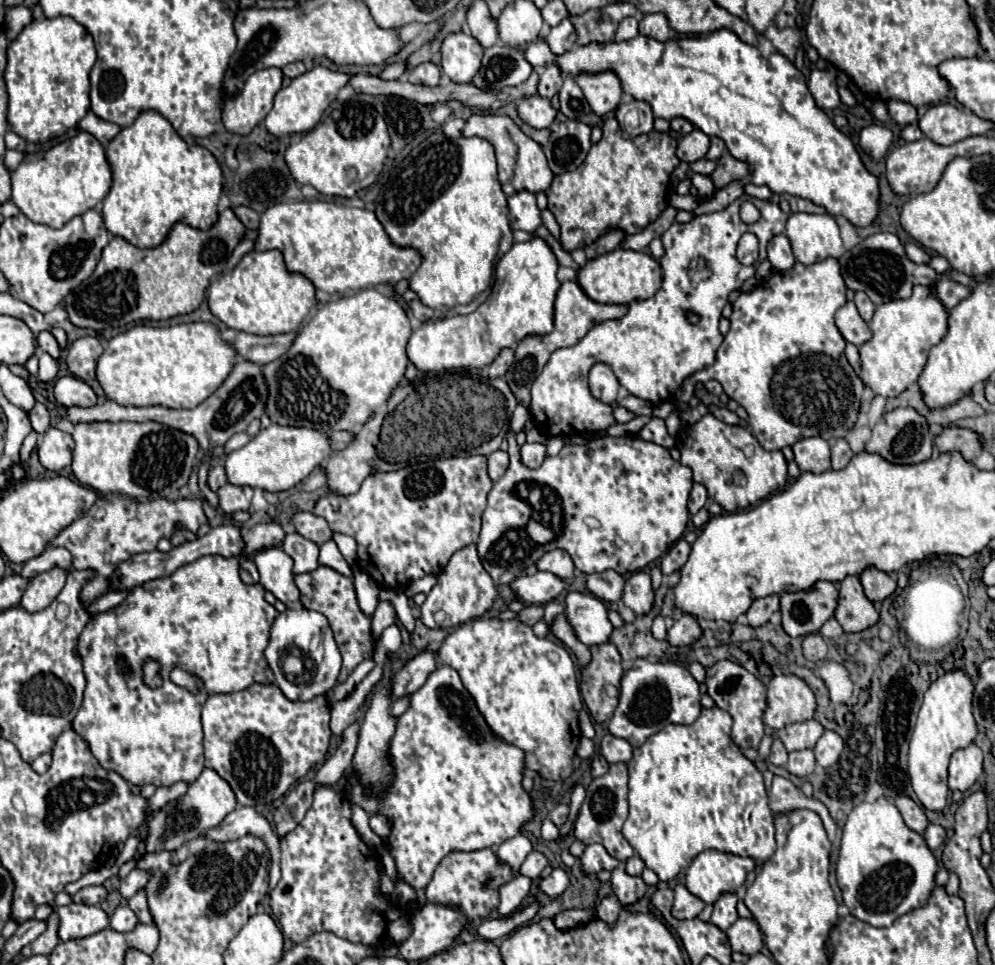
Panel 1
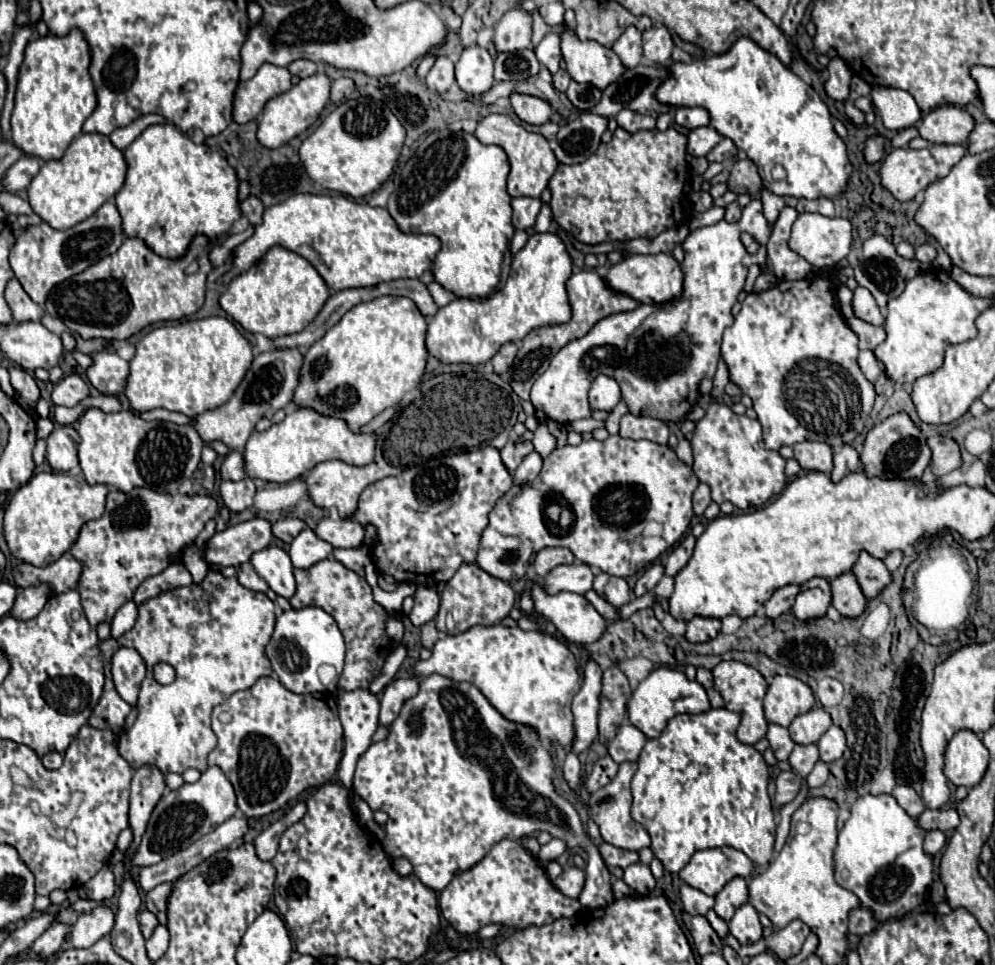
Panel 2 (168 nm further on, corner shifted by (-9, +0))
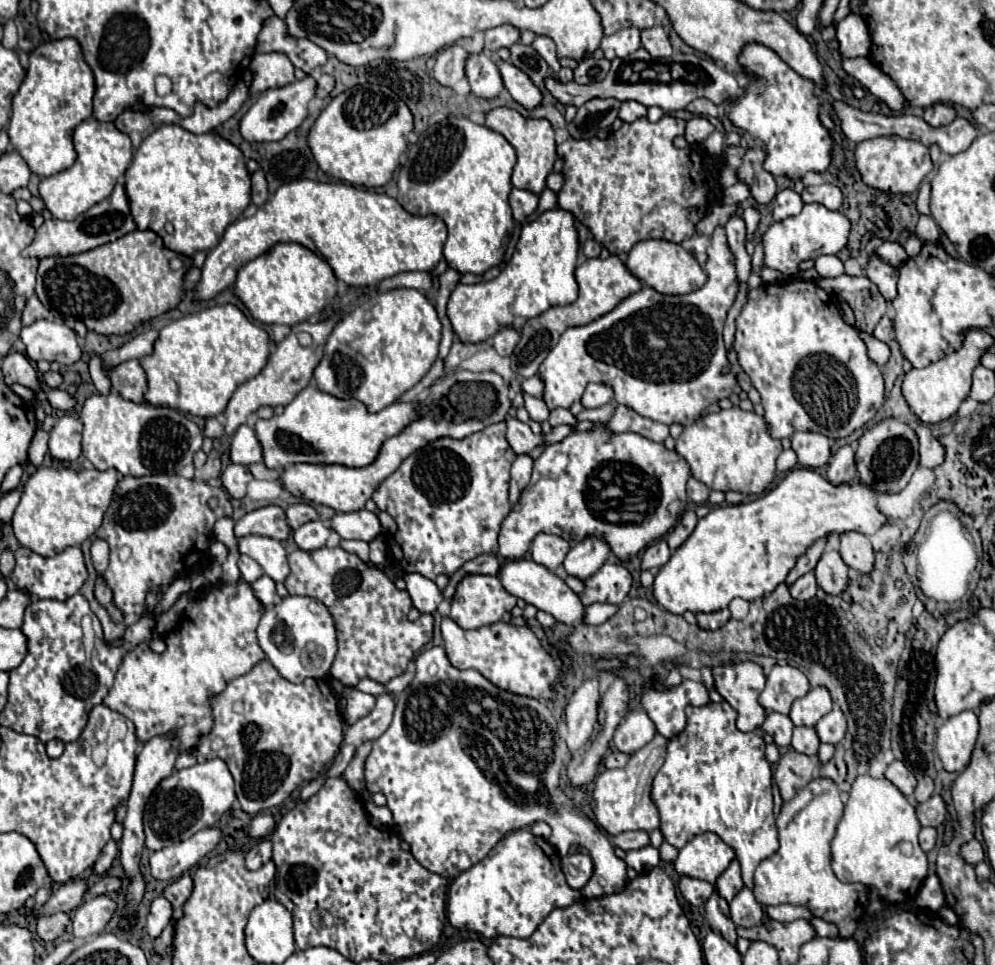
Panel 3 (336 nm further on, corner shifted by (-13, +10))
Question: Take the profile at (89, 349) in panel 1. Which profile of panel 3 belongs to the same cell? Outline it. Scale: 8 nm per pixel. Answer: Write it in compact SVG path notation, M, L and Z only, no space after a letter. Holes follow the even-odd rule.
M137 359L125 361L123 365L115 367L109 375L113 389L121 393L125 399L133 403L145 403L145 389L147 389L147 377Z

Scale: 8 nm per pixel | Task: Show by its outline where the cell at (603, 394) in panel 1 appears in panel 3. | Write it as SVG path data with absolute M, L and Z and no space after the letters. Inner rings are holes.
M589 383L585 387L585 393L581 397L581 403L585 409L595 409L595 407L603 407L605 403L609 403L613 399L613 391L607 385L597 385L597 383Z

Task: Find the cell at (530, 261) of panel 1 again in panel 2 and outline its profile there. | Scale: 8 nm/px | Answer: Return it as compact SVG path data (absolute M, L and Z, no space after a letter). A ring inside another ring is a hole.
M533 233L525 247L513 257L511 273L505 283L505 287L491 297L483 301L471 301L471 299L453 299L449 305L441 307L427 325L425 345L429 355L437 357L441 363L487 363L505 343L521 343L521 339L545 325L561 325L571 319L571 307L565 291L565 283L571 275L571 257L567 255L567 249L563 241L555 233Z

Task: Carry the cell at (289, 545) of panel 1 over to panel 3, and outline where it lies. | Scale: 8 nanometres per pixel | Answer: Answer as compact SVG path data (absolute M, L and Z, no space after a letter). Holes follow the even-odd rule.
M311 521L311 523L305 523L299 529L295 529L293 537L295 537L295 543L299 549L315 551L315 549L325 547L329 533L331 533L331 529L327 529L321 521Z

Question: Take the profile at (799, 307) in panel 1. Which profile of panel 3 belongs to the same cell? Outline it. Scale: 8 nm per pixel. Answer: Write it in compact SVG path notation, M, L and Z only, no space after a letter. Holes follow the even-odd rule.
M791 279L779 285L751 289L749 301L737 317L733 347L739 355L741 369L751 377L753 387L761 395L765 421L775 439L791 437L795 431L815 431L829 439L849 437L883 407L885 385L877 363L869 359L863 339L855 327L845 323L831 295L813 281Z

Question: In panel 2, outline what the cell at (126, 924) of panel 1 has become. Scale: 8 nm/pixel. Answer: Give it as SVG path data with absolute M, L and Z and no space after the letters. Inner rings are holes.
M145 909L145 911L139 913L139 925L141 925L141 933L143 933L143 937L149 939L151 933L153 933L153 929L157 927L157 917Z

